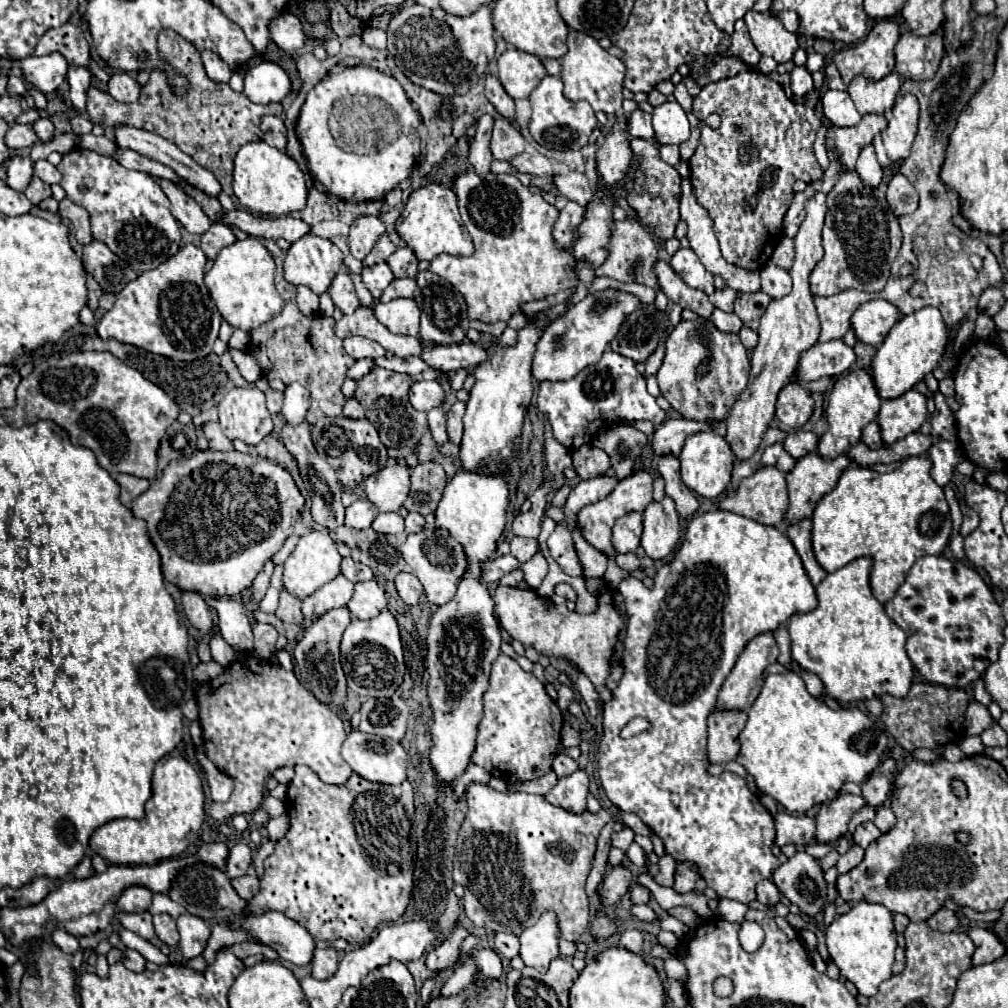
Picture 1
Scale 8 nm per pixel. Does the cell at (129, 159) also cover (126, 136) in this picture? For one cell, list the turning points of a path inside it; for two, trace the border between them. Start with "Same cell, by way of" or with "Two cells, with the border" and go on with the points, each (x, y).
Two cells, with the border (118, 148), (130, 149), (139, 153), (139, 155), (153, 159), (153, 161), (163, 163), (163, 165), (171, 167), (181, 177)

